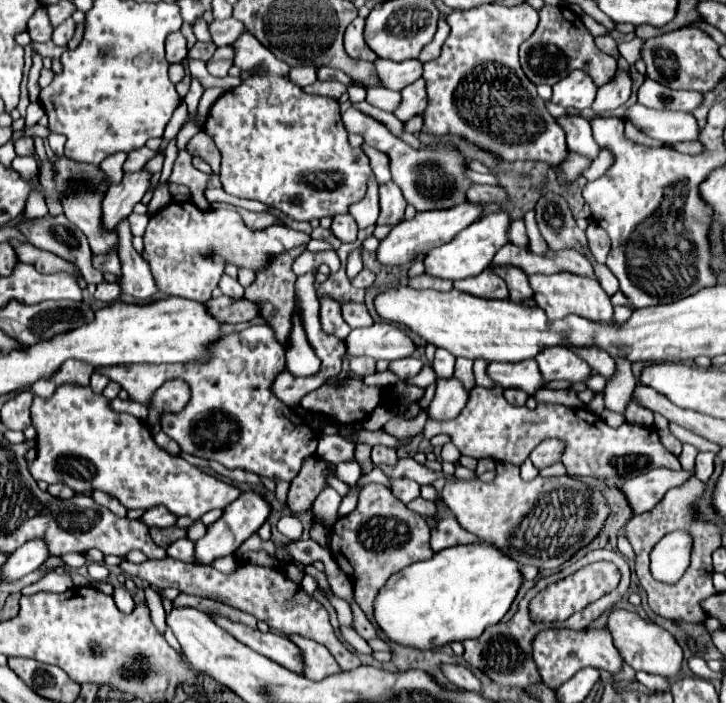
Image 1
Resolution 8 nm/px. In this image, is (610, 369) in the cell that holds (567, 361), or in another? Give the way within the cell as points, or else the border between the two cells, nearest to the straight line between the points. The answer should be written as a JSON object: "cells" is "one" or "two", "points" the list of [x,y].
{"cells":"two","points":[[572,349],[593,370]]}

